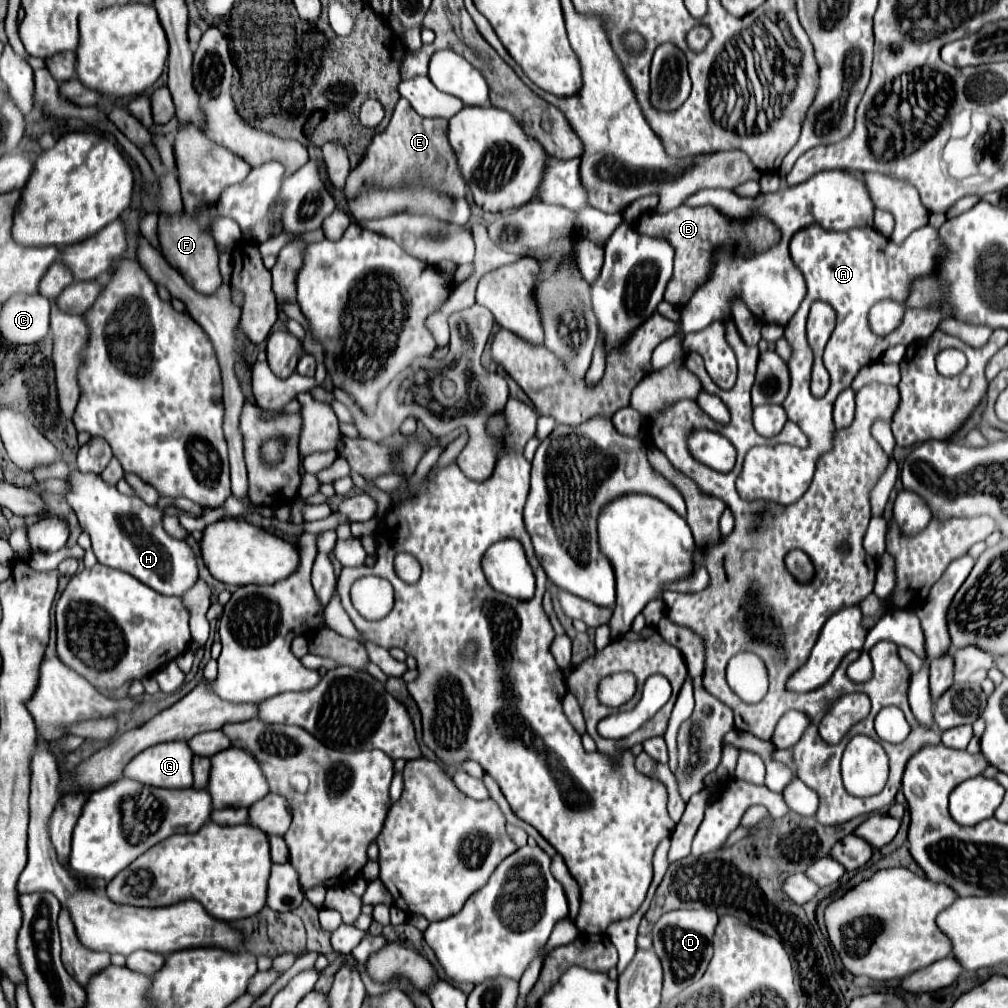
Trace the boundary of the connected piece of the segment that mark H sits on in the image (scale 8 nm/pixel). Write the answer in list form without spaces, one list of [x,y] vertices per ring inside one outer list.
[[[75,470],[67,482],[69,492],[65,498],[73,506],[82,529],[89,532],[93,552],[101,564],[123,570],[165,596],[183,596],[189,588],[195,586],[195,554],[183,540],[175,540],[163,530],[163,512],[159,508],[147,506],[137,496],[119,494],[117,488],[105,484],[99,474],[81,474]]]

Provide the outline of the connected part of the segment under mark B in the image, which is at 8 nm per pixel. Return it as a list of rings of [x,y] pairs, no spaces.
[[[681,206],[675,208],[667,214],[655,214],[655,212],[645,212],[637,222],[635,230],[647,236],[659,236],[667,238],[673,248],[675,248],[675,272],[673,278],[667,284],[665,290],[665,300],[675,304],[675,306],[685,306],[693,294],[693,290],[707,278],[709,274],[709,256],[713,248],[723,248],[729,244],[735,244],[735,236],[745,236],[745,240],[751,242],[751,248],[755,250],[767,250],[779,240],[779,230],[765,218],[755,216],[747,222],[731,222],[723,214],[719,214],[711,206],[701,206],[701,208],[691,208],[691,206]]]

